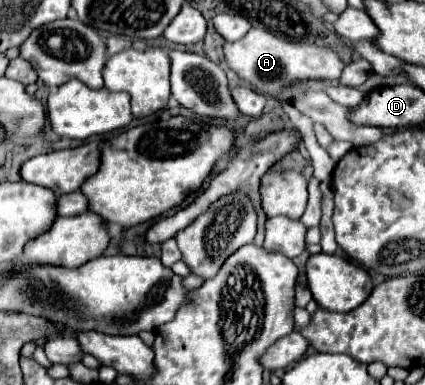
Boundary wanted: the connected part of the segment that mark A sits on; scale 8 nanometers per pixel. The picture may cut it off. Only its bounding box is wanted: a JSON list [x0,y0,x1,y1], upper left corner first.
[224,28,344,98]

